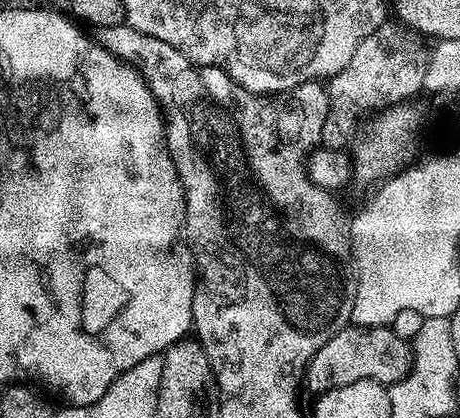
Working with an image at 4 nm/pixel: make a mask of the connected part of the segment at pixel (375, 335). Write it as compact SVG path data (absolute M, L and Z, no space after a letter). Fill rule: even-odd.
M354 326L335 332L309 365L305 367L303 386L313 396L326 394L328 390L343 388L343 384L355 384L355 380L375 380L386 384L395 383L404 377L413 362L413 351L406 339L395 336L388 326Z

